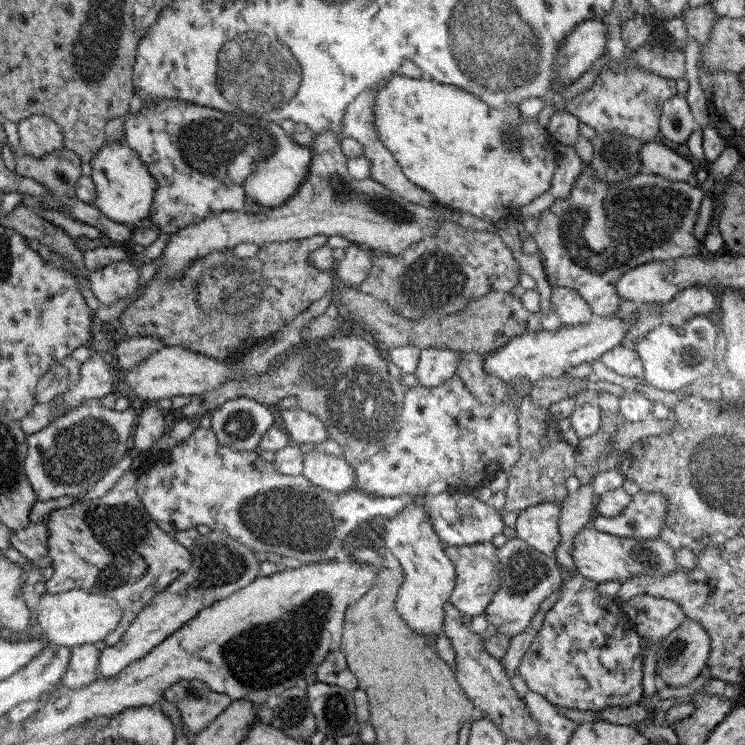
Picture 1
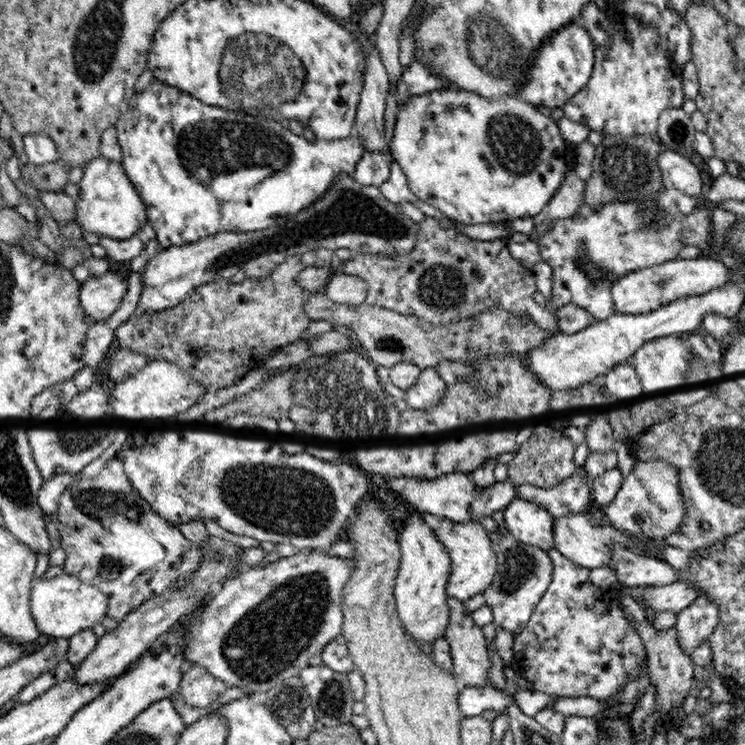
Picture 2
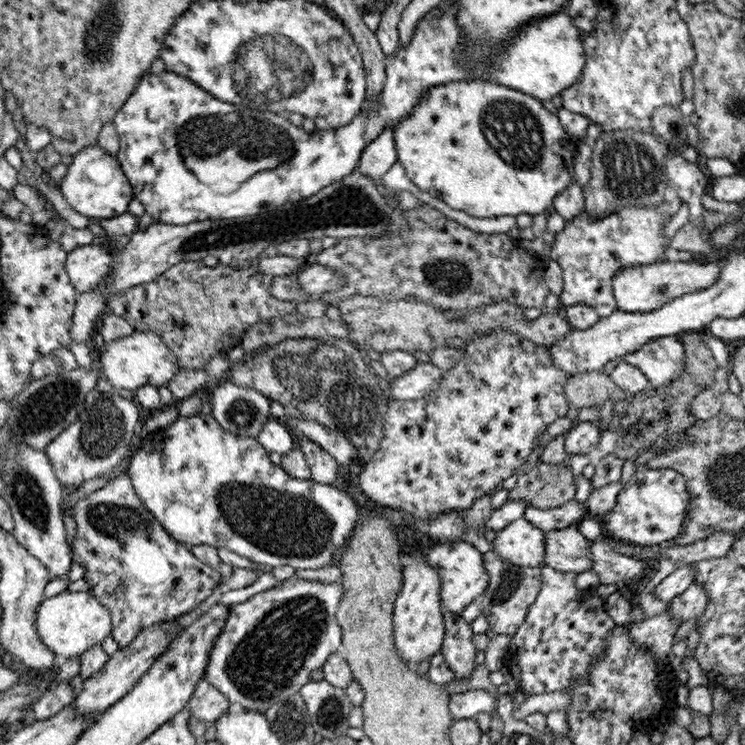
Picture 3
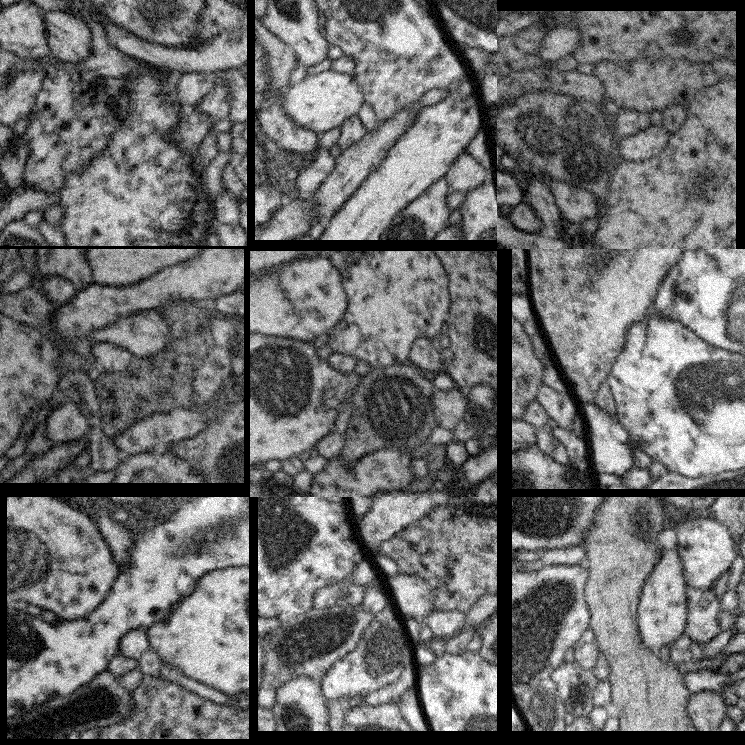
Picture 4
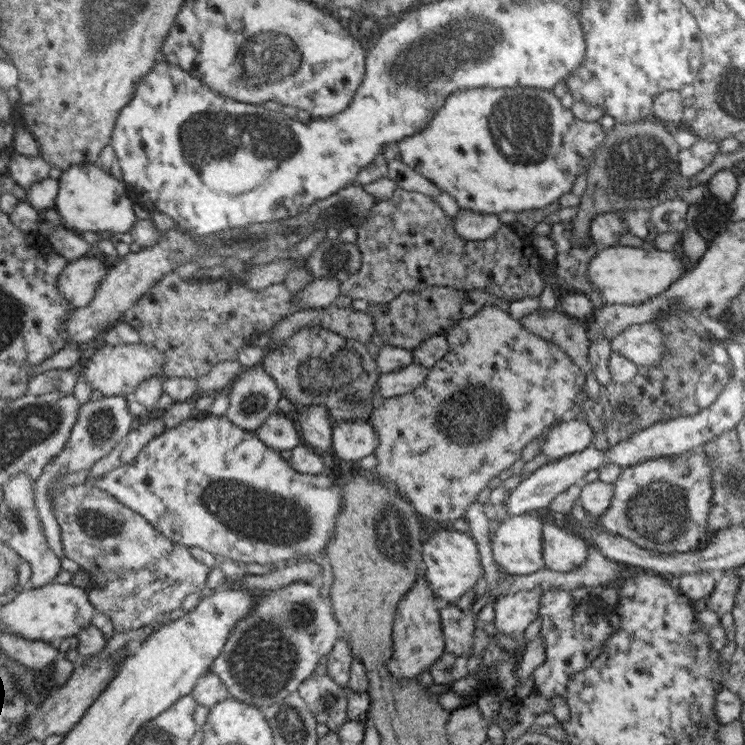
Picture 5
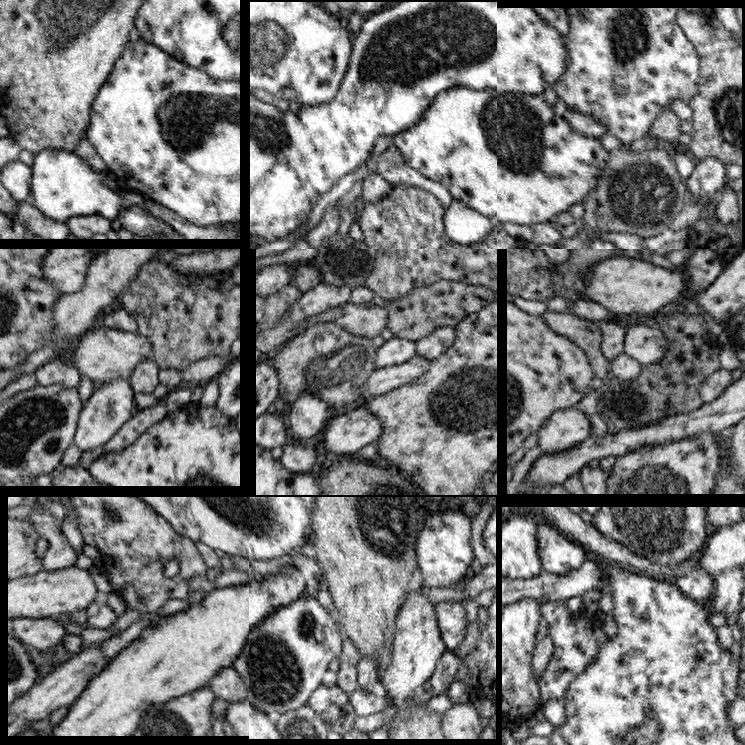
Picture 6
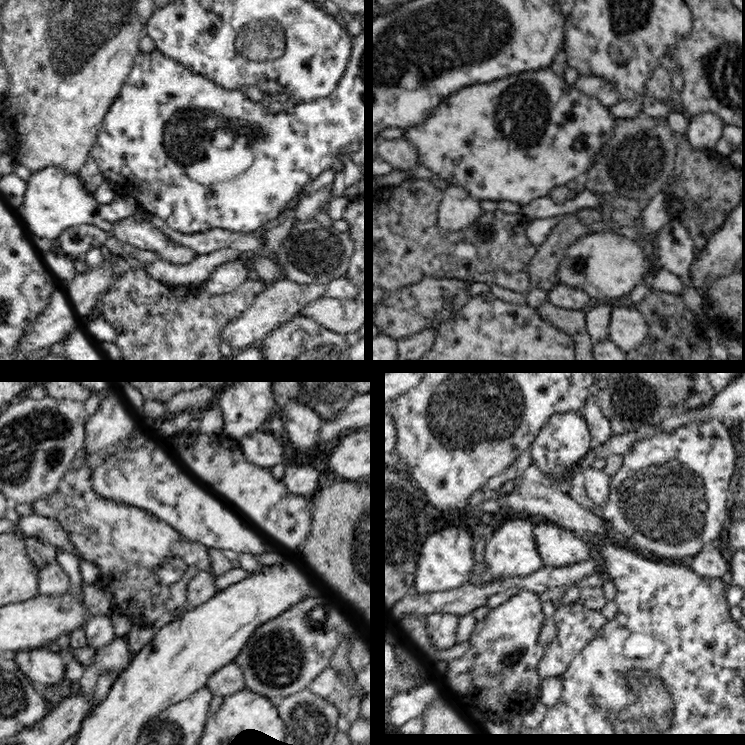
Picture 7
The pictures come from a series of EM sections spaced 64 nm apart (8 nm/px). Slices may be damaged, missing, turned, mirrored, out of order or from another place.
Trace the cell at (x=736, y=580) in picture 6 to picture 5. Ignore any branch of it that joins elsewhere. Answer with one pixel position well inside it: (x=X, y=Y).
(x=722, y=599)

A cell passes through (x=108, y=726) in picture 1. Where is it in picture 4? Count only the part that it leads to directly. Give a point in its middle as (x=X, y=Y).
(x=412, y=230)

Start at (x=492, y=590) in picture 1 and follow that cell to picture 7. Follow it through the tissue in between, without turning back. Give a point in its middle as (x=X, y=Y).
(x=445, y=562)

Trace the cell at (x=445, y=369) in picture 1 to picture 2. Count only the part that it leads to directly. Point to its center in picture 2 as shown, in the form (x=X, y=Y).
(x=430, y=389)

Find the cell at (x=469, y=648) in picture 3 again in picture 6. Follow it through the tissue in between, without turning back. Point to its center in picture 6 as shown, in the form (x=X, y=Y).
(x=452, y=619)

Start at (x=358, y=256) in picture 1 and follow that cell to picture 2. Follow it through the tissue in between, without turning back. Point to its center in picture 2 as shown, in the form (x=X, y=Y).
(x=342, y=289)

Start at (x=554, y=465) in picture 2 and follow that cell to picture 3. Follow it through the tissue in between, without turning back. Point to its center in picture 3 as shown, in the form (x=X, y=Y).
(x=549, y=486)

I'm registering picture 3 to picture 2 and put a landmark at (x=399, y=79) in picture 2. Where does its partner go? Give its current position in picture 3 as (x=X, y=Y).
(x=399, y=72)

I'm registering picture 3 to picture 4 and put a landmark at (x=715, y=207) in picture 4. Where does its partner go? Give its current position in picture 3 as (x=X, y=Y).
(x=483, y=448)

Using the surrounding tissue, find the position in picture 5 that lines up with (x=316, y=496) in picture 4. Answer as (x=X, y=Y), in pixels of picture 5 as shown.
(x=553, y=251)

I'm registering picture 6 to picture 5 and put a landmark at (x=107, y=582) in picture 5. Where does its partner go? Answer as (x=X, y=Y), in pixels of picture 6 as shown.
(x=117, y=567)

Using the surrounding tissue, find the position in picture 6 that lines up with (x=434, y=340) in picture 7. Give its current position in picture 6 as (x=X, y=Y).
(x=450, y=340)

